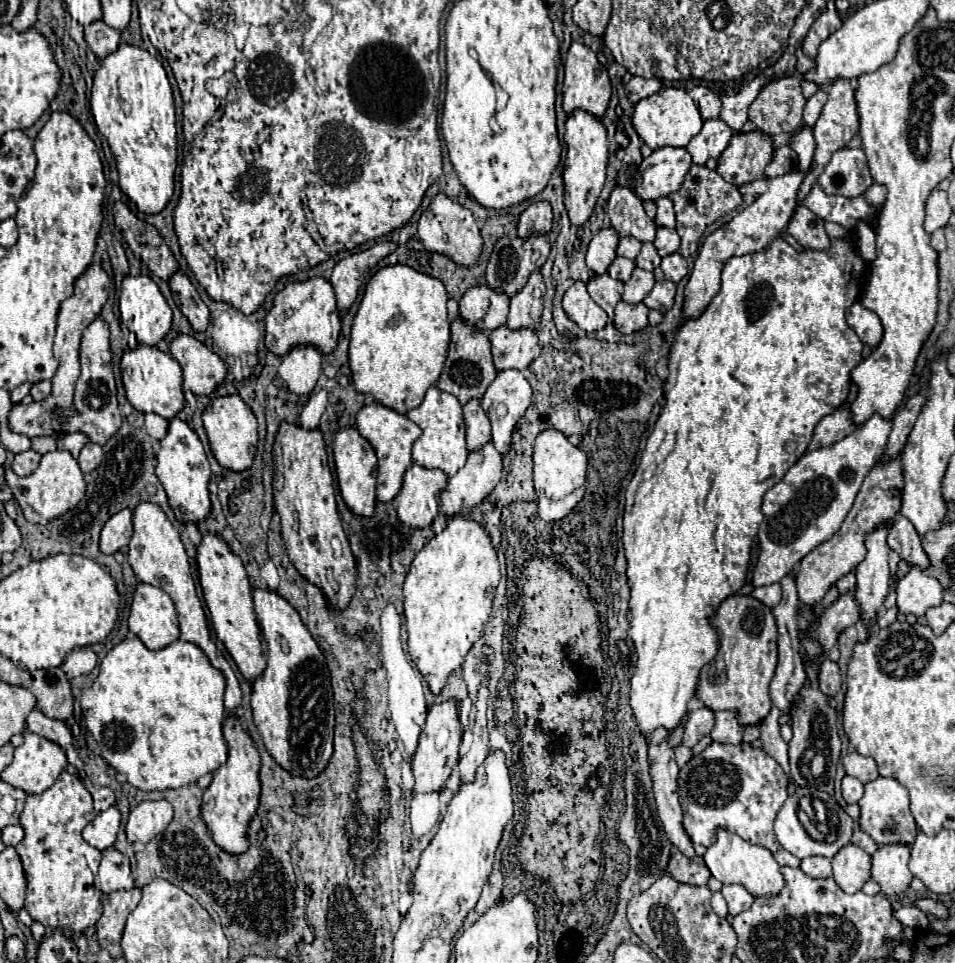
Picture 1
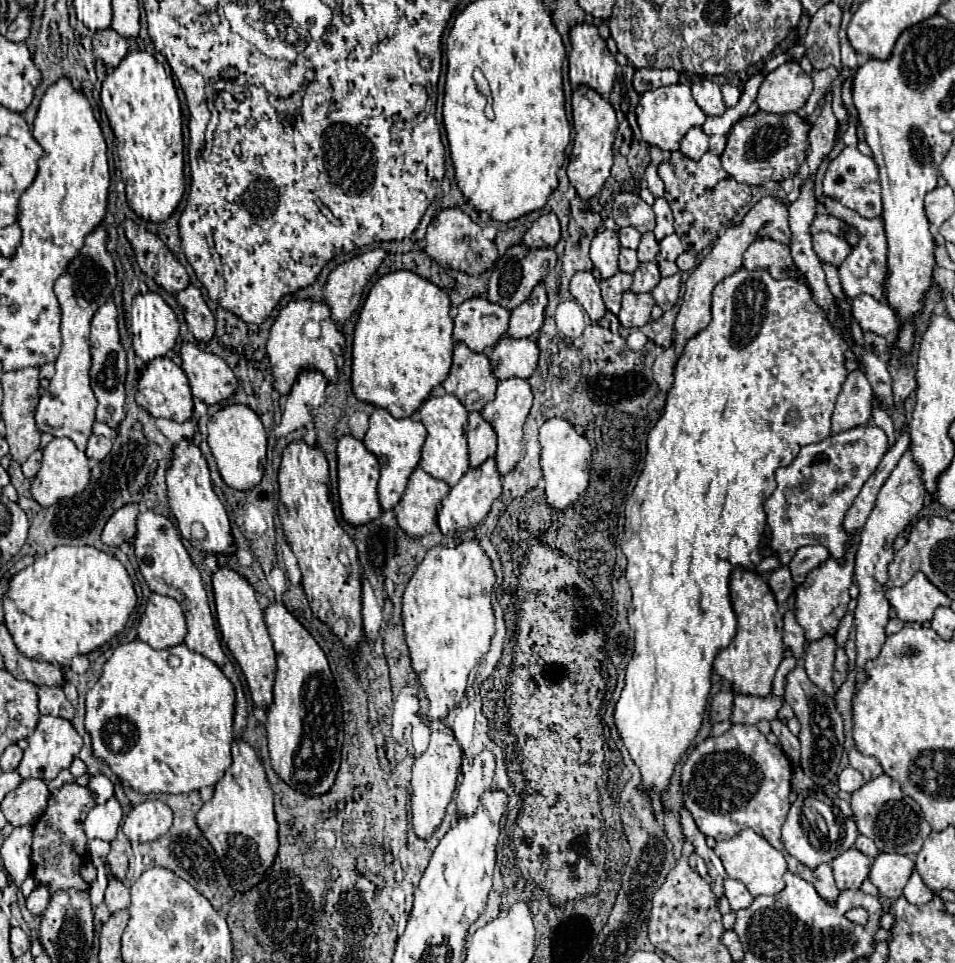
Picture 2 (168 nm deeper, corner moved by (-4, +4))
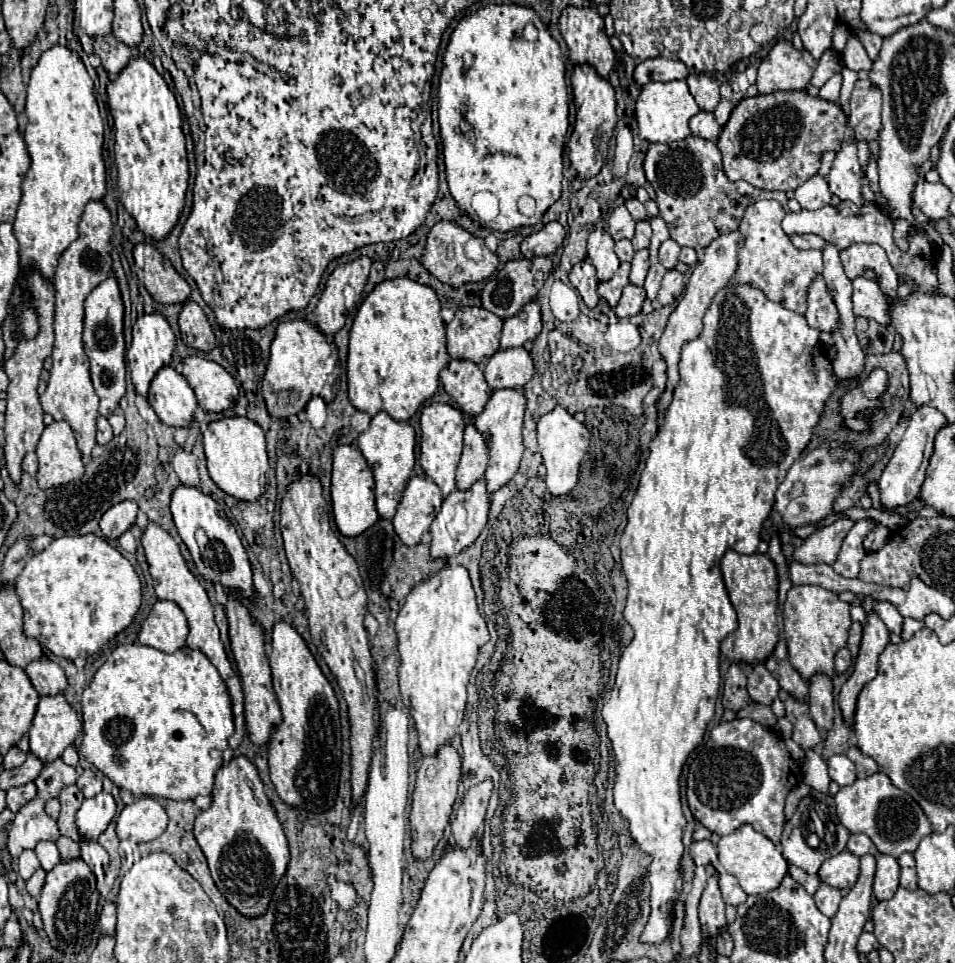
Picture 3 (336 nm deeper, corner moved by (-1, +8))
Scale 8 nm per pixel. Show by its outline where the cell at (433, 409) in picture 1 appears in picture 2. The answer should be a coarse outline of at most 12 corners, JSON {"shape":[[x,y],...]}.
{"shape":[[449,394],[419,408],[421,468],[457,484],[469,470],[467,410]]}

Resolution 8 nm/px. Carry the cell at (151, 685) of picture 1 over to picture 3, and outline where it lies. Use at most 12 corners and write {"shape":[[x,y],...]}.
{"shape":[[118,646],[80,754],[136,796],[210,794],[234,716],[202,652]]}

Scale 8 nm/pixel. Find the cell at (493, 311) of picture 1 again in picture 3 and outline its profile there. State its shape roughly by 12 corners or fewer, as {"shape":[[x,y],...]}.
{"shape":[[462,308],[446,326],[450,358],[480,364],[498,352],[502,320]]}

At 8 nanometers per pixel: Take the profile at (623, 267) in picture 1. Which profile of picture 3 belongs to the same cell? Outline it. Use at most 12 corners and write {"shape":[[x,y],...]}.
{"shape":[[630,240],[616,242],[620,262],[630,262],[634,256]]}

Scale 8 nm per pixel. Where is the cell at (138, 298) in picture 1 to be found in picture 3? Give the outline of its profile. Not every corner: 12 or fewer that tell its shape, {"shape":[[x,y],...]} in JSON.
{"shape":[[158,312],[136,320],[126,354],[136,394],[170,364],[174,334]]}

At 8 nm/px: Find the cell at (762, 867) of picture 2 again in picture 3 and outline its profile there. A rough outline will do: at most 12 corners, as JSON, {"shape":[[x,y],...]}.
{"shape":[[748,824],[720,838],[718,860],[746,894],[778,888],[788,862]]}

